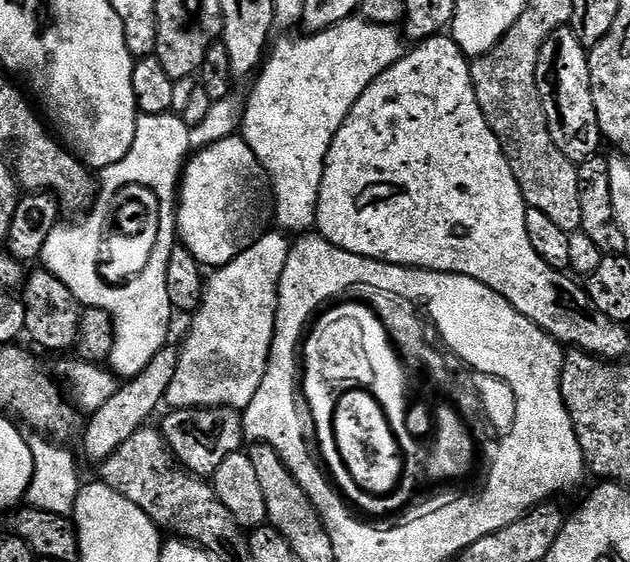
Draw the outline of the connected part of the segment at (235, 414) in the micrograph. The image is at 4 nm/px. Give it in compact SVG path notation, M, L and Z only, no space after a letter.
M181 407L167 412L162 434L178 462L194 475L210 477L228 455L245 446L244 417L235 407Z

